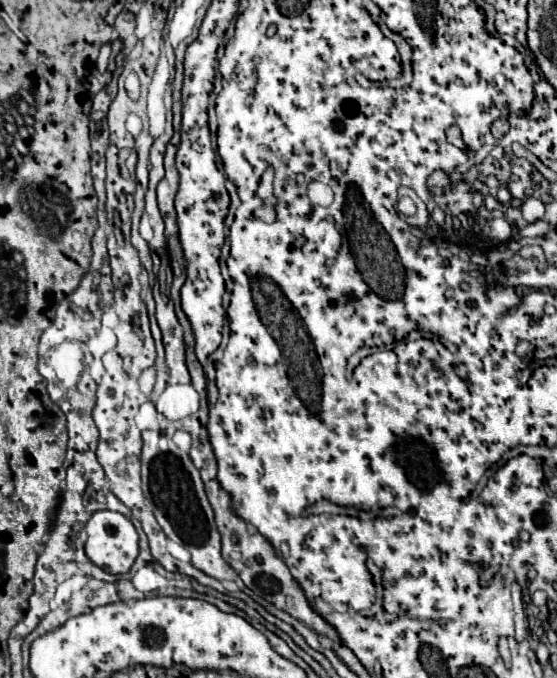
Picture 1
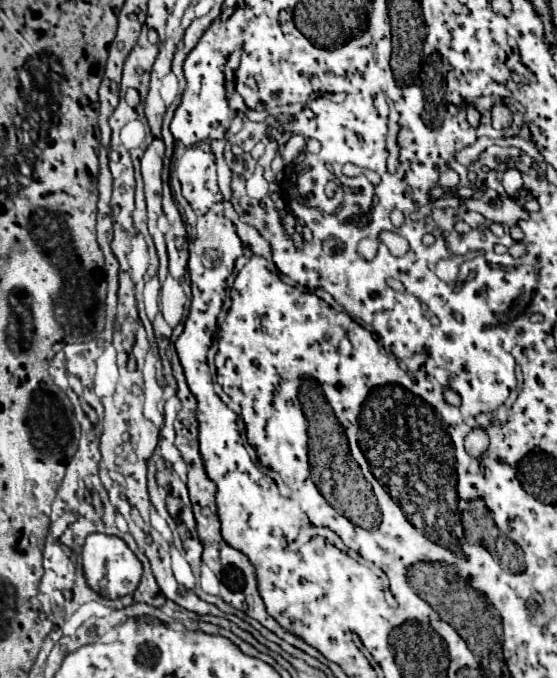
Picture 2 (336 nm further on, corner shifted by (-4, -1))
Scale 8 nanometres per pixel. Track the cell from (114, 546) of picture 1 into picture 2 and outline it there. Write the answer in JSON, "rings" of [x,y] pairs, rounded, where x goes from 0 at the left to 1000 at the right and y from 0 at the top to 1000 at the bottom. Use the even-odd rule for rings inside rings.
{"rings":[[[162,788],[147,805],[147,832],[151,832],[151,850],[162,861],[162,867],[169,867],[180,876],[180,838],[183,838],[183,853],[190,853],[190,864],[183,867],[183,873],[190,876],[190,882],[212,882],[212,879],[226,879],[237,876],[248,867],[251,850],[255,850],[255,832],[244,823],[244,817],[230,808],[230,802],[212,794],[212,791],[197,791],[197,788]]]}

